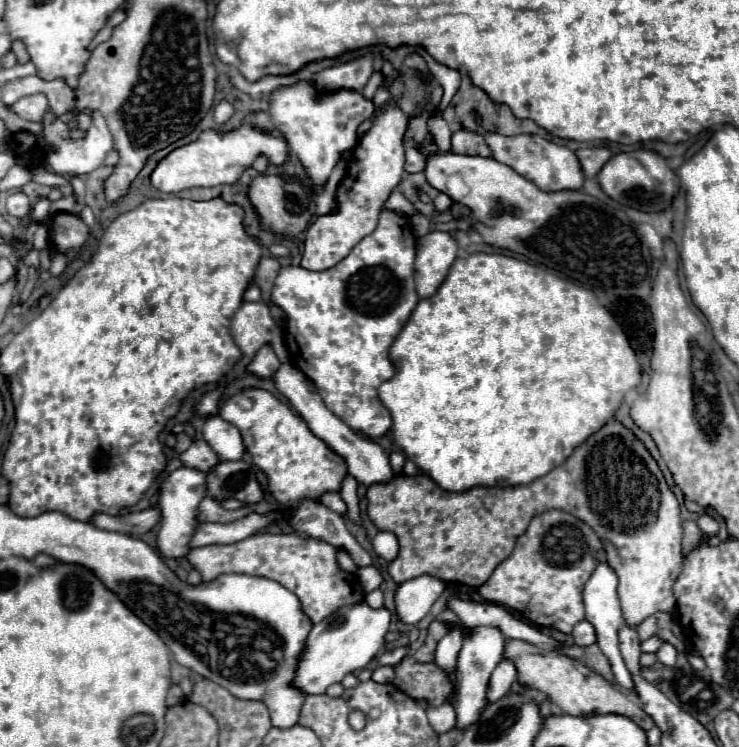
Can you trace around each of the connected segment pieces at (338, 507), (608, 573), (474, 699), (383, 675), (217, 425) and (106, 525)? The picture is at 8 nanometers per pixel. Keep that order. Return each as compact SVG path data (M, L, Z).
M328 491L328 493L322 493L320 495L320 499L318 499L322 505L326 505L328 509L332 509L332 511L336 511L336 513L346 513L346 503L340 499L340 495L338 493L332 493L332 491Z
M600 561L596 571L592 573L592 577L588 579L586 587L584 587L584 607L586 607L586 621L594 625L596 629L596 645L600 647L600 651L608 657L614 677L616 681L626 687L626 689L634 689L632 685L632 677L626 669L626 665L622 663L622 655L618 651L618 627L622 627L624 619L622 619L622 609L620 609L620 599L616 593L616 585L618 585L618 577L616 573L608 567L606 561Z
M474 627L470 629L468 637L464 639L464 645L458 655L456 675L454 675L454 695L452 695L452 707L456 711L456 729L466 731L478 715L482 715L482 707L486 707L486 687L488 679L494 671L494 667L502 661L504 653L504 635L496 627Z
M378 667L372 671L372 681L376 683L392 683L394 681L394 669L392 667Z
M212 415L204 421L202 435L208 441L208 445L220 455L222 461L242 459L242 453L244 453L242 437L240 437L240 431L232 423L224 421L218 415Z
M148 507L144 511L118 515L118 517L96 513L92 519L92 523L100 529L116 531L116 533L130 533L130 535L144 535L144 533L152 531L158 521L160 521L160 509L158 507Z

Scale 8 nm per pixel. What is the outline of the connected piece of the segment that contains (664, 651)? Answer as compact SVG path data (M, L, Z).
M664 643L664 645L656 651L656 655L658 655L658 661L660 661L660 663L664 663L666 667L674 667L676 657L678 657L678 651L674 649L674 645Z

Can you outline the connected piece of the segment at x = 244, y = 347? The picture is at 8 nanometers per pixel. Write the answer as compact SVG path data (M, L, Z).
M264 301L242 303L242 307L232 317L232 337L240 351L254 357L266 343L274 347L280 363L290 360L288 347L282 327L270 315L270 307Z

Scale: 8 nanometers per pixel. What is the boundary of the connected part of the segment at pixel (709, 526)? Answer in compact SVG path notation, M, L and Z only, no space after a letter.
M700 515L698 527L700 527L706 535L716 535L716 533L718 533L718 521L714 521L714 519L708 517L708 515Z

